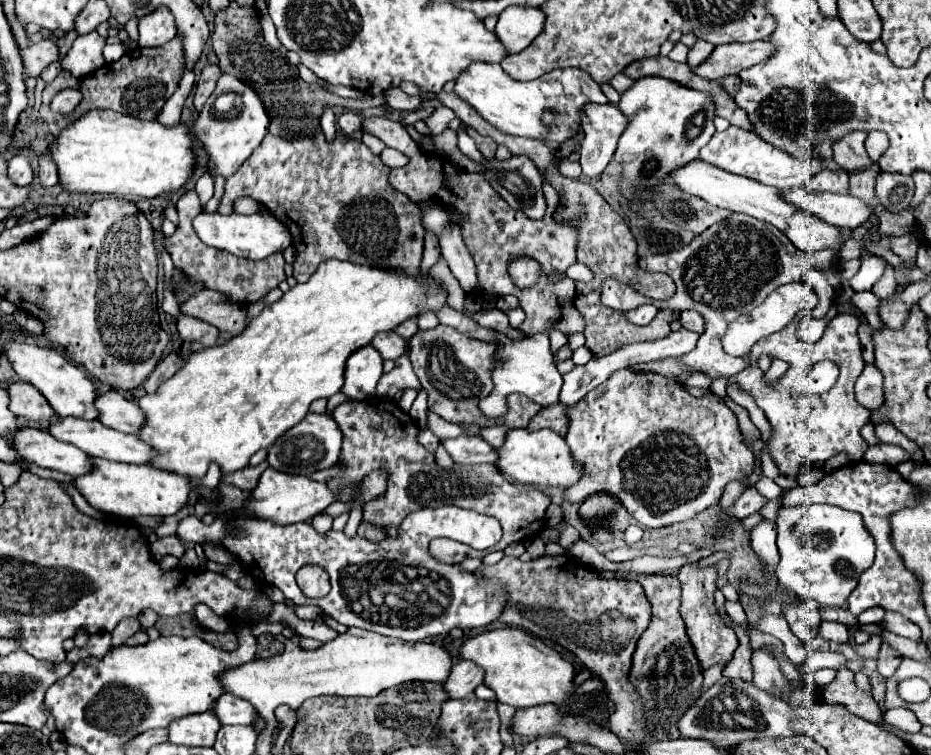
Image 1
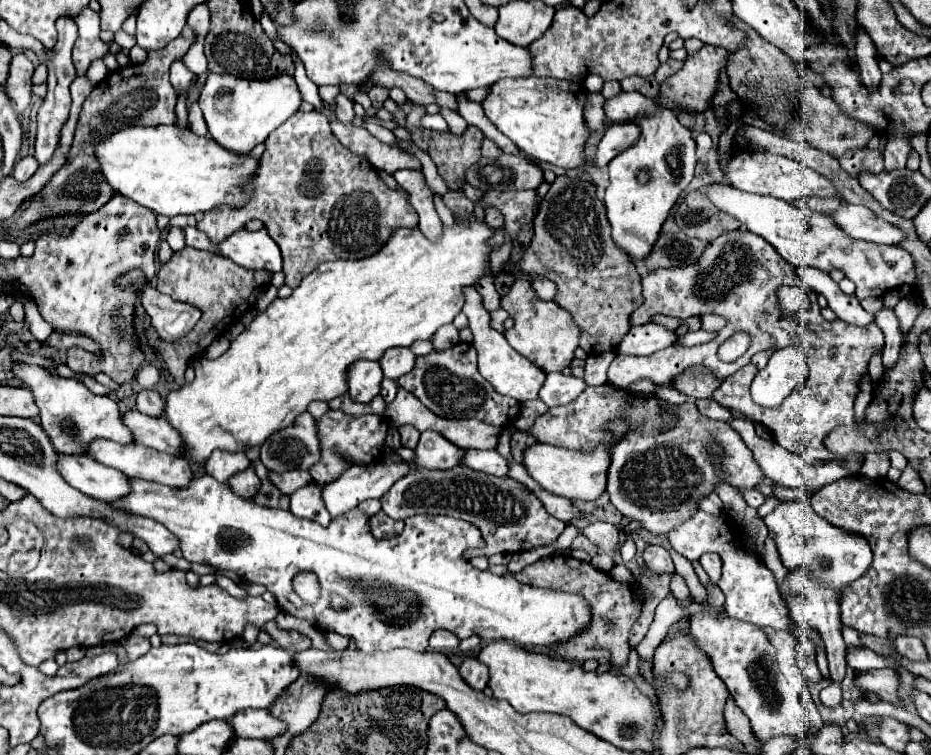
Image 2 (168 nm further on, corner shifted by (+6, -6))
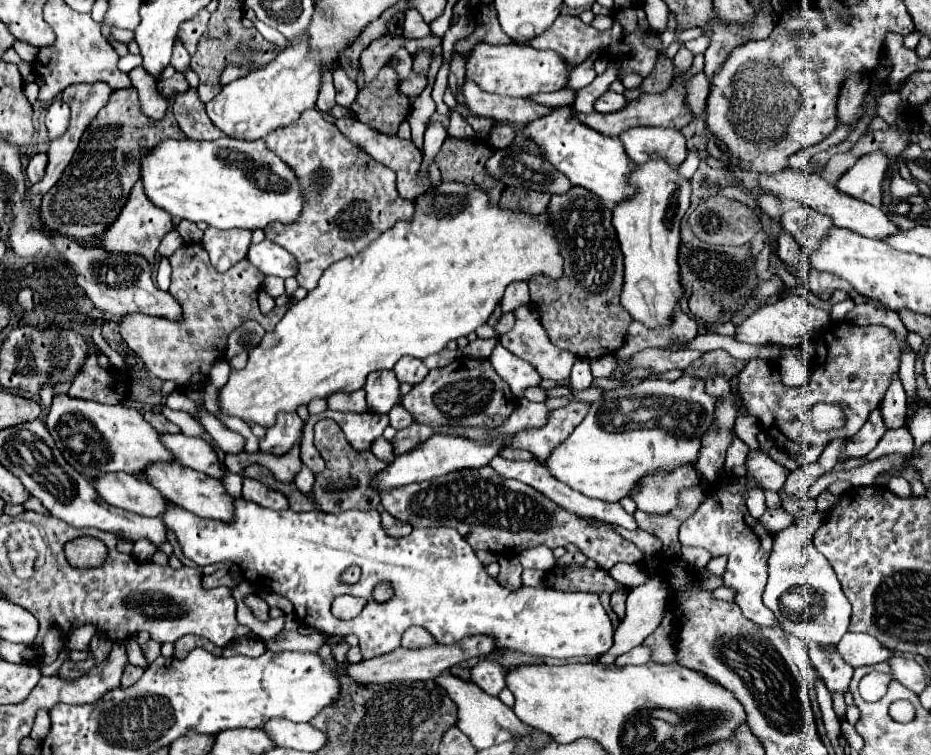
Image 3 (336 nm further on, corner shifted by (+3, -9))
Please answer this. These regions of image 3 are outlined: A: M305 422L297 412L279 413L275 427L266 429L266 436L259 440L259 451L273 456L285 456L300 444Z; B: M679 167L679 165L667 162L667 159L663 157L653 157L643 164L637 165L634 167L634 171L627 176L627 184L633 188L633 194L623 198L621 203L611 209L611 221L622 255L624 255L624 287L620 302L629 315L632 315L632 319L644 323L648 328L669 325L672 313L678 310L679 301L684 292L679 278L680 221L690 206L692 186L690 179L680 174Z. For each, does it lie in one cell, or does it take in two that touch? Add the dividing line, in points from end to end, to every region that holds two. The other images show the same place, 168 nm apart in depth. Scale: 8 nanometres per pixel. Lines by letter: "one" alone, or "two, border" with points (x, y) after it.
A: one
B: one

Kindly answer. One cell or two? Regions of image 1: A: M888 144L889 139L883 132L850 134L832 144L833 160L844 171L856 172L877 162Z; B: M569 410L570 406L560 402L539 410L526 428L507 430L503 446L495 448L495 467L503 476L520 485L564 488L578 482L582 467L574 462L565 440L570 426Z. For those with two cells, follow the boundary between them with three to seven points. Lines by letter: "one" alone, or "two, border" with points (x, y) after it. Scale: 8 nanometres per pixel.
A: two, border (867, 134), (863, 145), (866, 154), (873, 162)
B: two, border (525, 428), (551, 428), (564, 438)

